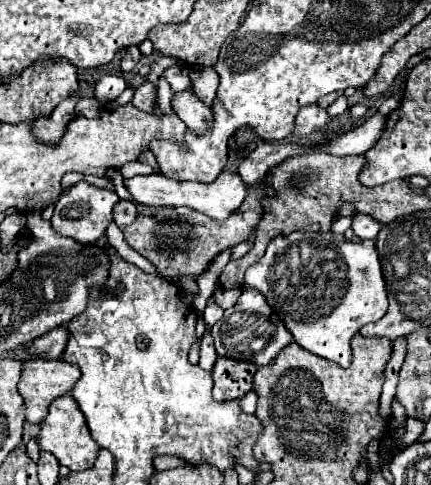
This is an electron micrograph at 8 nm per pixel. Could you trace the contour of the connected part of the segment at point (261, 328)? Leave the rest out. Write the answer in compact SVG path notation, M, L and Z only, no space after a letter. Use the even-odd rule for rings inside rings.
M245 289L237 303L225 311L223 319L217 321L211 329L213 341L215 341L215 351L219 357L231 357L237 361L251 361L257 367L269 365L281 349L285 349L293 337L285 329L283 321L273 313L273 309L267 305L265 297L255 291L255 289Z

